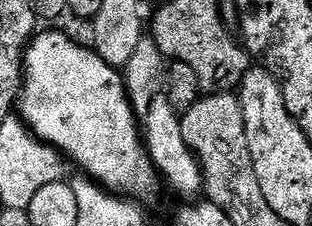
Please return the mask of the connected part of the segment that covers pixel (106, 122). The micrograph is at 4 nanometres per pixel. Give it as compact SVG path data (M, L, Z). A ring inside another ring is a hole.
M37 32L24 54L24 79L18 98L18 116L47 145L60 150L69 162L81 165L83 172L109 192L137 202L152 201L162 189L162 178L148 154L138 124L138 114L128 99L121 70L110 67L87 44L79 45L64 33Z

